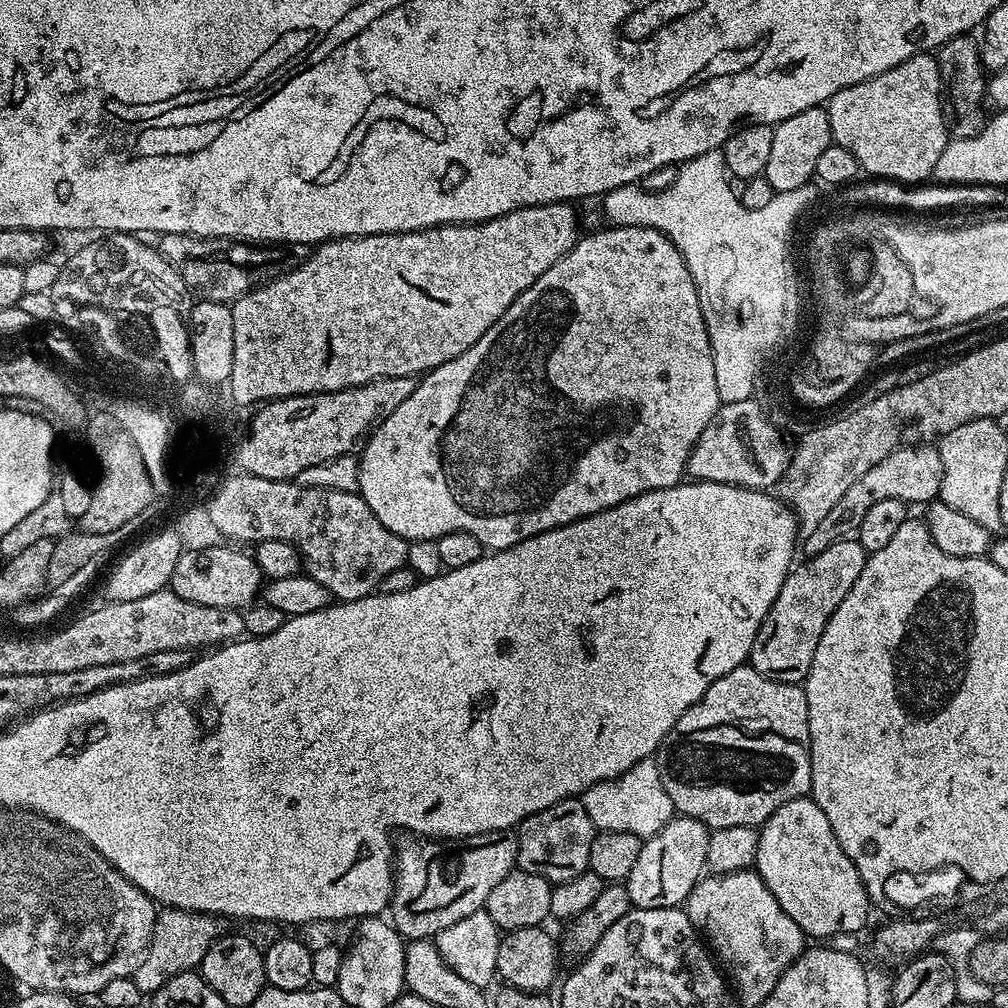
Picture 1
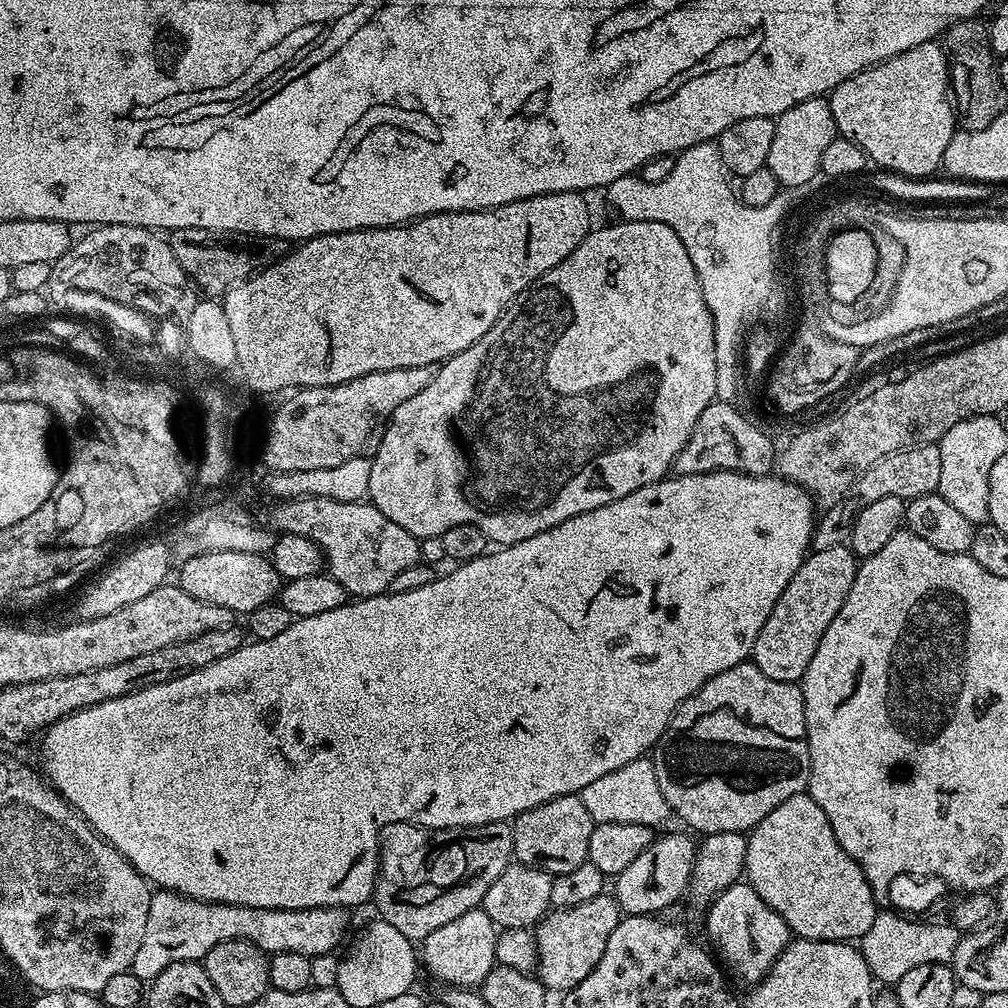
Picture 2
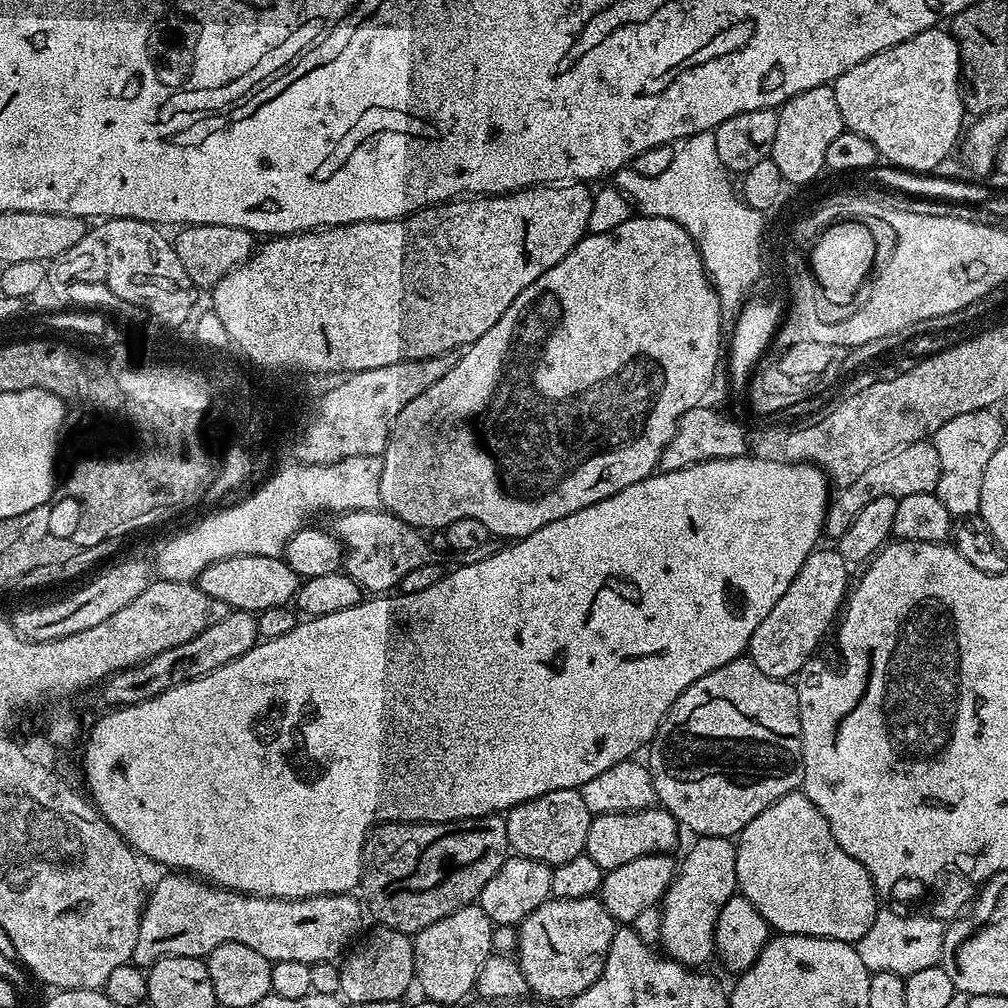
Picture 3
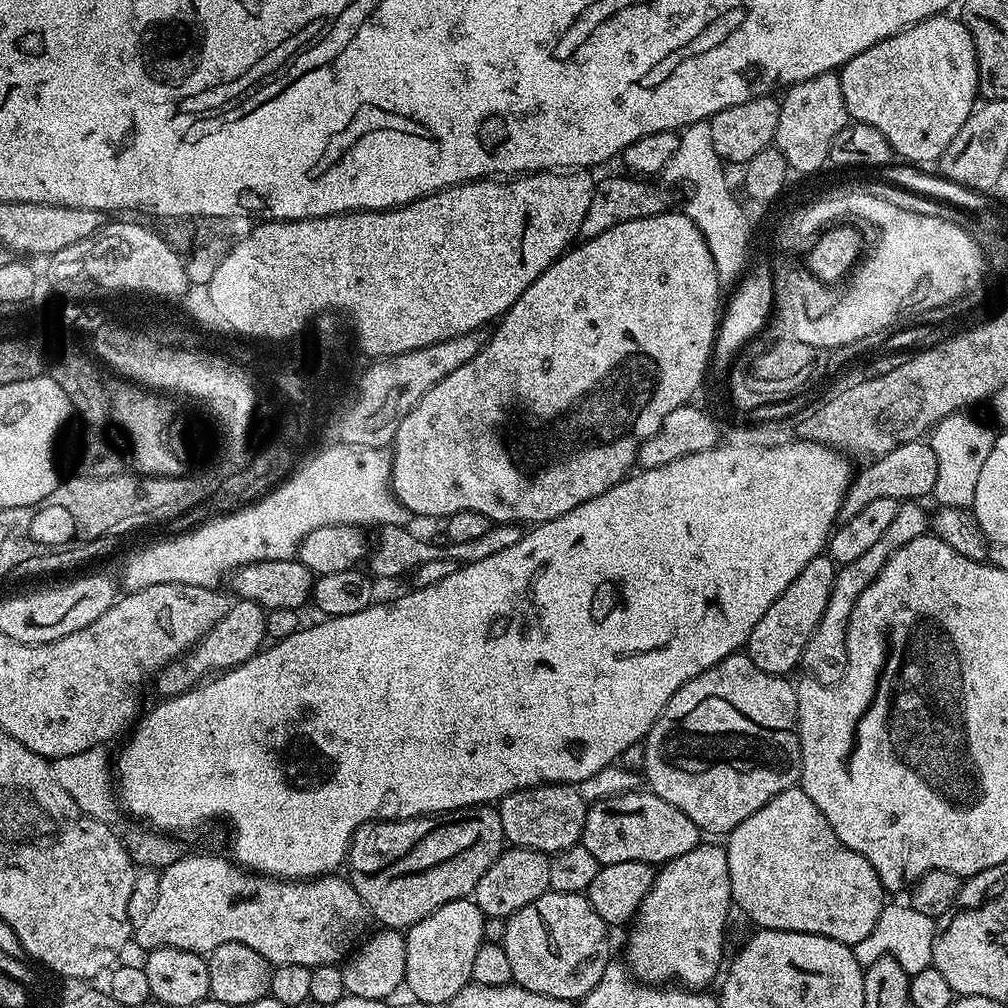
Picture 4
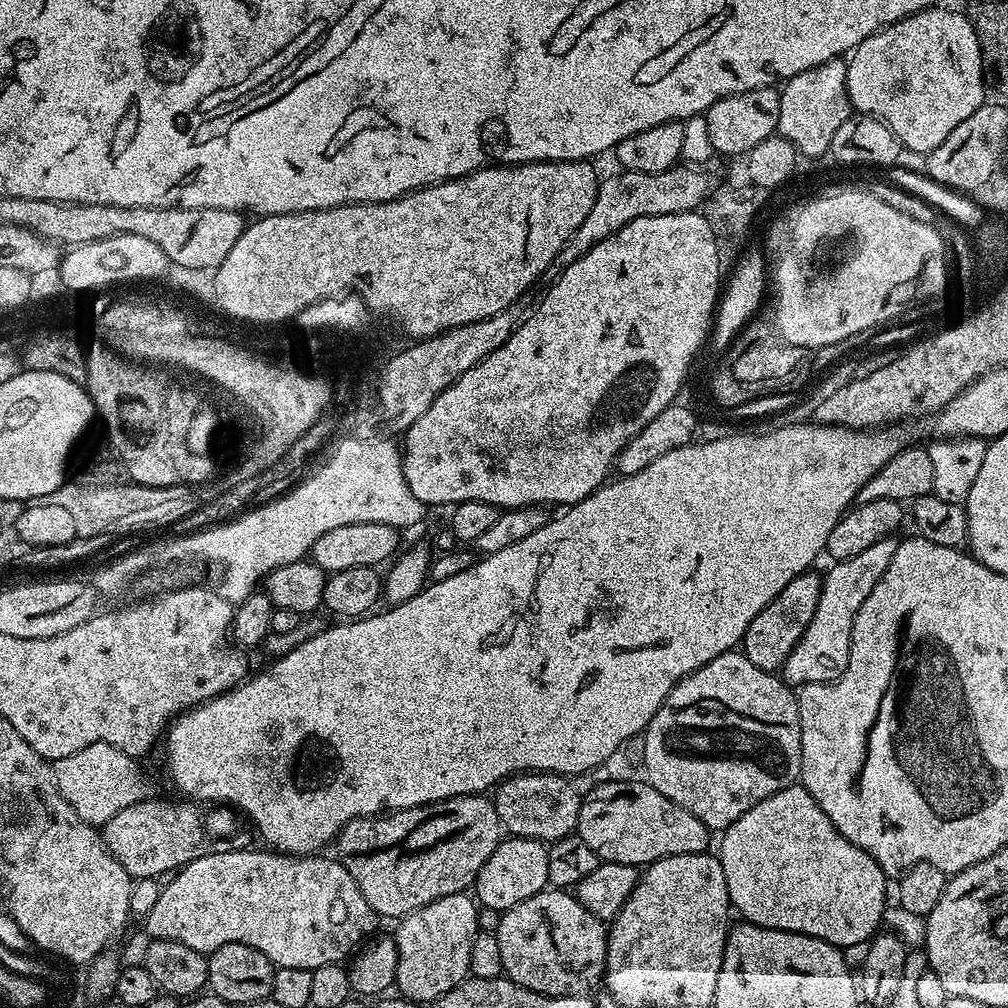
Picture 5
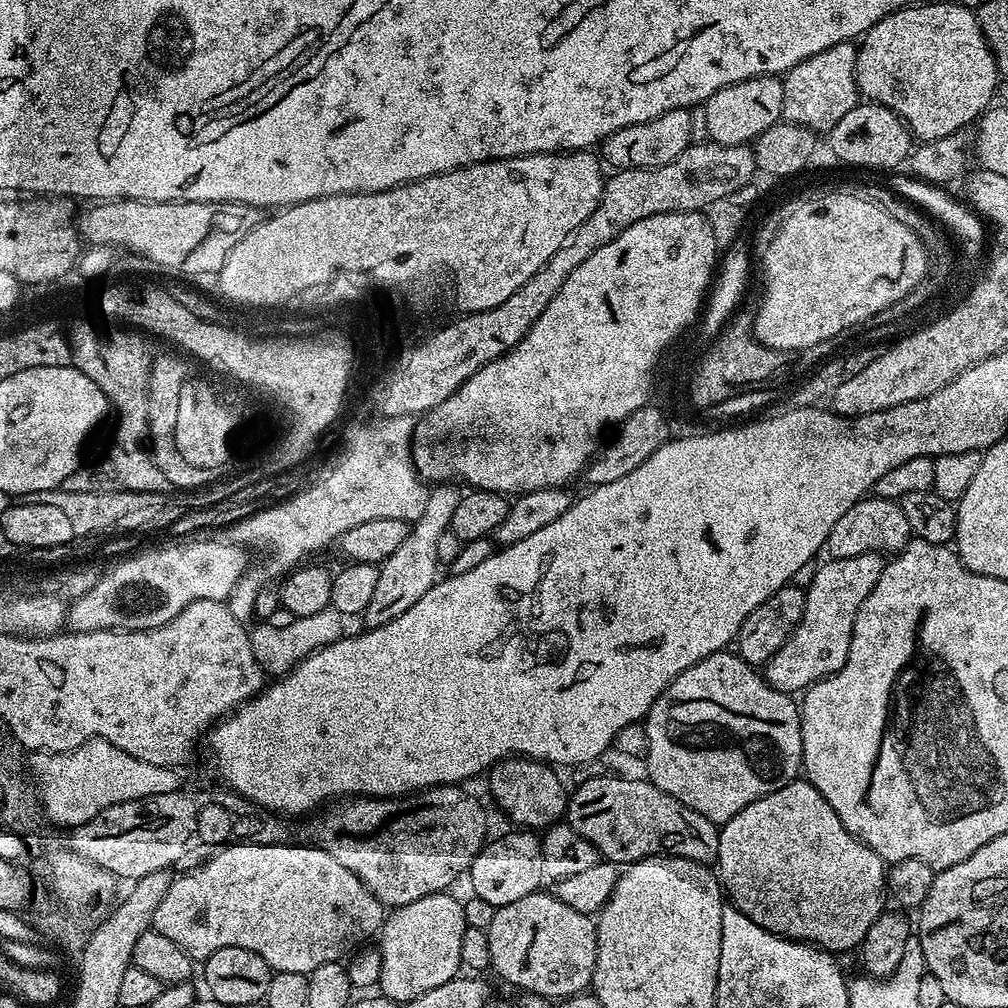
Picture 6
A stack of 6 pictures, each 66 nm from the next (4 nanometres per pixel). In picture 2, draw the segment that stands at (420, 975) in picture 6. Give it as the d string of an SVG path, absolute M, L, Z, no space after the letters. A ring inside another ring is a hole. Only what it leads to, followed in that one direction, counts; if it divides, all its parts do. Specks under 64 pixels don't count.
M483 907L471 908L466 914L462 914L462 918L454 918L454 922L446 922L446 926L438 926L438 930L434 930L434 934L430 934L422 941L422 964L428 967L428 972L436 980L441 980L441 985L451 986L454 988L470 988L475 989L486 978L486 974L490 974L490 970L495 968L496 963L496 933L498 929L496 923L484 913Z

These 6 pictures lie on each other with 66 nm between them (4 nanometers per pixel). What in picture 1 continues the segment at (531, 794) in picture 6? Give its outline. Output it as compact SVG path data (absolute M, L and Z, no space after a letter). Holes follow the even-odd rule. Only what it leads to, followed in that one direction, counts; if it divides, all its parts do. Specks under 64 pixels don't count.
M580 798L554 802L554 806L530 814L518 825L516 868L521 872L538 874L538 878L546 878L553 886L570 882L570 878L578 878L578 874L589 871L590 846L596 834L597 829Z

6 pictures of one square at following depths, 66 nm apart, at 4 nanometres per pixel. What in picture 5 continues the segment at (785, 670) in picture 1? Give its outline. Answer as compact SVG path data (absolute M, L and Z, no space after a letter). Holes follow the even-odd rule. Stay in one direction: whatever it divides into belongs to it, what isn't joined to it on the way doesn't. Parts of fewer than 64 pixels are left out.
M819 571L803 572L798 578L794 578L794 582L789 582L782 589L782 594L770 601L766 610L762 610L758 618L754 618L754 622L750 622L742 641L742 651L746 658L750 658L750 662L754 662L754 666L758 666L758 670L776 674L783 669L790 650L794 650L806 626L810 626L810 618L814 618L814 610L820 597L821 579Z

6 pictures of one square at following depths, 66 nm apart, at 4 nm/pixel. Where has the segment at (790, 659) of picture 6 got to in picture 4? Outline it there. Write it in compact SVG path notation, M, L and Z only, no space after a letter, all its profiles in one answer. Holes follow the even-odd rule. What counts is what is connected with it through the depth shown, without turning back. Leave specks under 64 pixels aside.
M905 500L899 505L894 514L894 519L890 522L890 527L886 529L886 534L866 550L866 554L861 554L852 564L845 564L836 573L834 590L830 594L830 602L826 602L826 614L822 614L822 622L814 630L810 642L804 651L802 668L805 668L807 675L811 679L822 682L823 684L837 684L846 674L848 669L848 651L846 650L846 634L848 633L848 623L850 614L854 614L854 602L858 602L862 590L878 578L882 566L906 542L914 542L914 538L929 535L930 532L930 512L923 508L923 503L915 500Z

